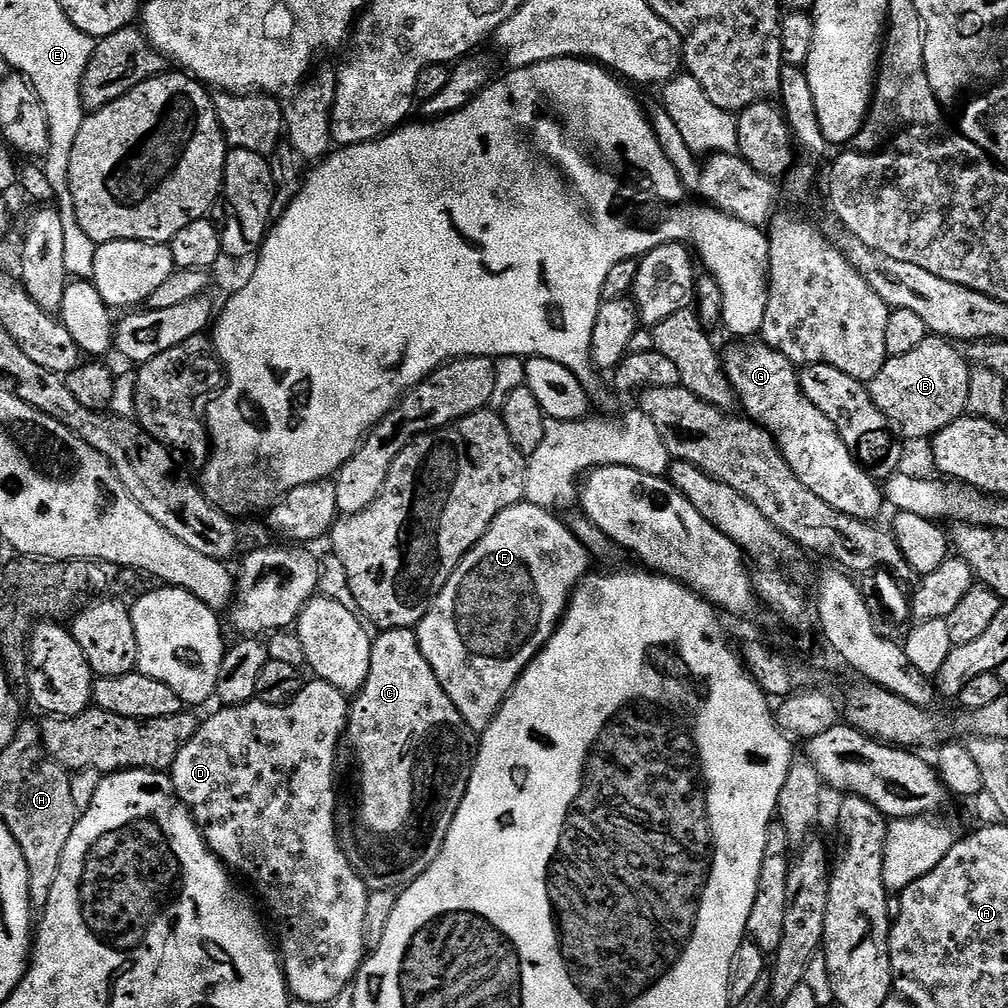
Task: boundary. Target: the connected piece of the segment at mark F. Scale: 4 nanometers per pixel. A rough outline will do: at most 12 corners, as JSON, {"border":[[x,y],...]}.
{"border":[[502,510],[414,629],[483,733],[559,628],[589,552]]}

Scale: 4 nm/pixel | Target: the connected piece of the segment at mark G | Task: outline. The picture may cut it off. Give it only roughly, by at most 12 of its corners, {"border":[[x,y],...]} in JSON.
{"border":[[763,342],[722,352],[743,415],[806,490],[875,521],[881,485]]}

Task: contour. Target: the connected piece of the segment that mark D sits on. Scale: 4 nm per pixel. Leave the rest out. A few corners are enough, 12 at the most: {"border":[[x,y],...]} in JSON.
{"border":[[350,700],[221,707],[170,769],[276,923],[289,993],[366,959],[336,826]]}

